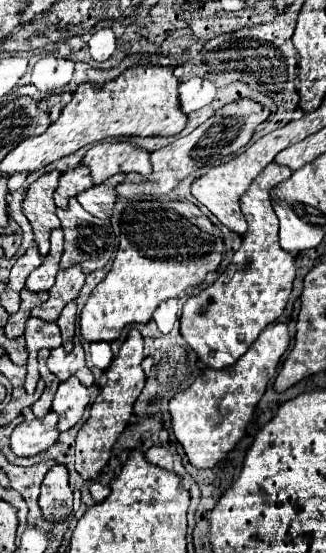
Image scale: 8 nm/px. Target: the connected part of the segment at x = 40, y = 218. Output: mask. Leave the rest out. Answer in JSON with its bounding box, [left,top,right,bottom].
[23,171,61,255]

